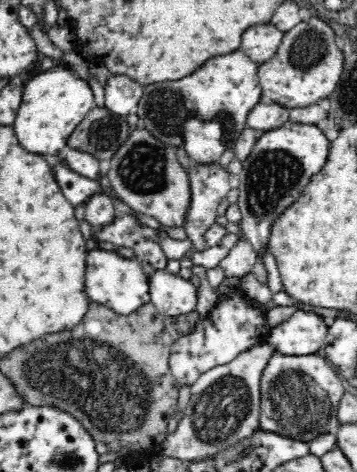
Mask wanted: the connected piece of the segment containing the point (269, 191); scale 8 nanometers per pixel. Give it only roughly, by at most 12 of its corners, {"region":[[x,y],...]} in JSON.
{"region":[[317,125],[261,135],[235,180],[259,260],[274,222],[327,164]]}

